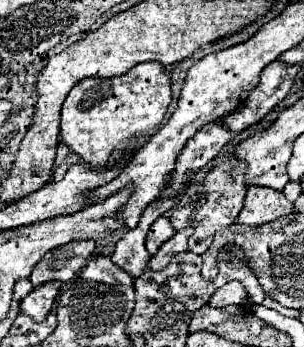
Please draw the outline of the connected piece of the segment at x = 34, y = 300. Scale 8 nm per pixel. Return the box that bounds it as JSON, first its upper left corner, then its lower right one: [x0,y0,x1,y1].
[21,281,61,321]

